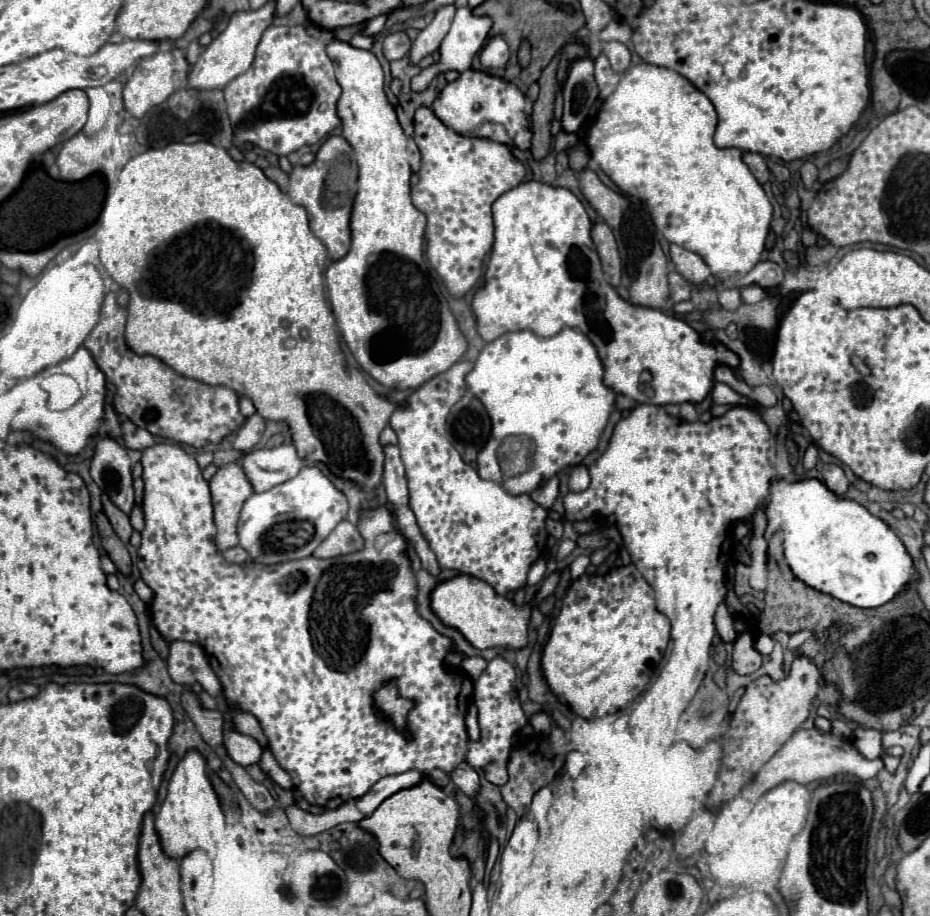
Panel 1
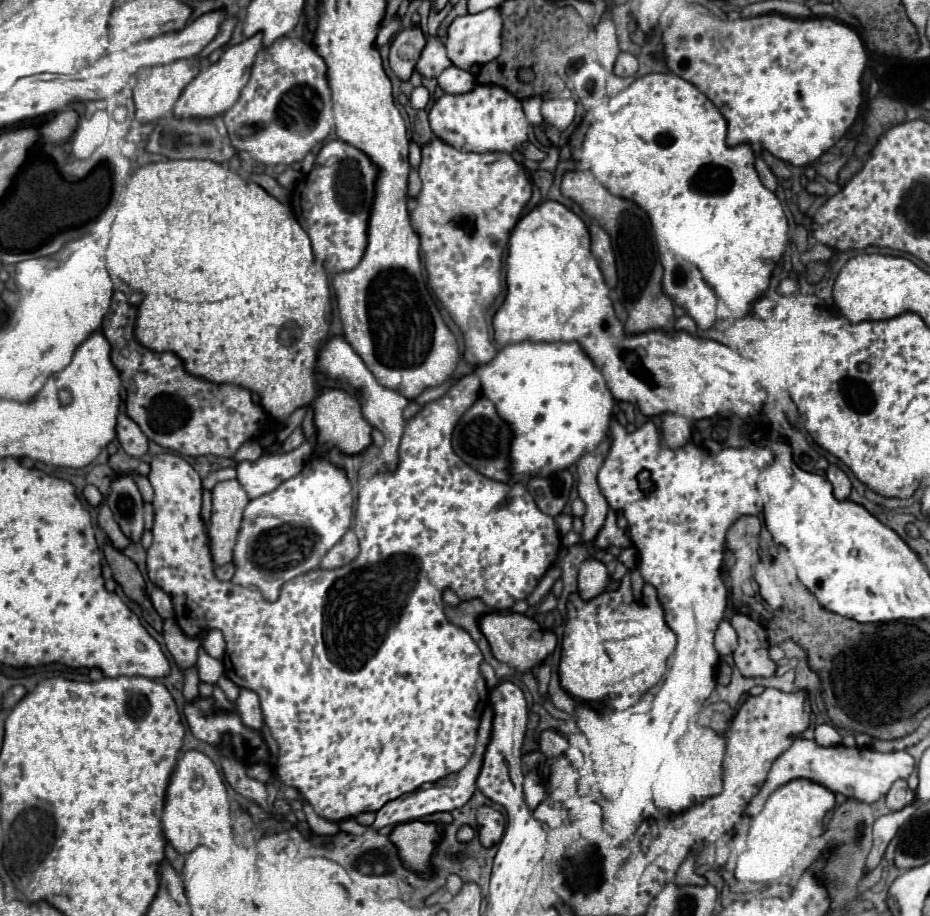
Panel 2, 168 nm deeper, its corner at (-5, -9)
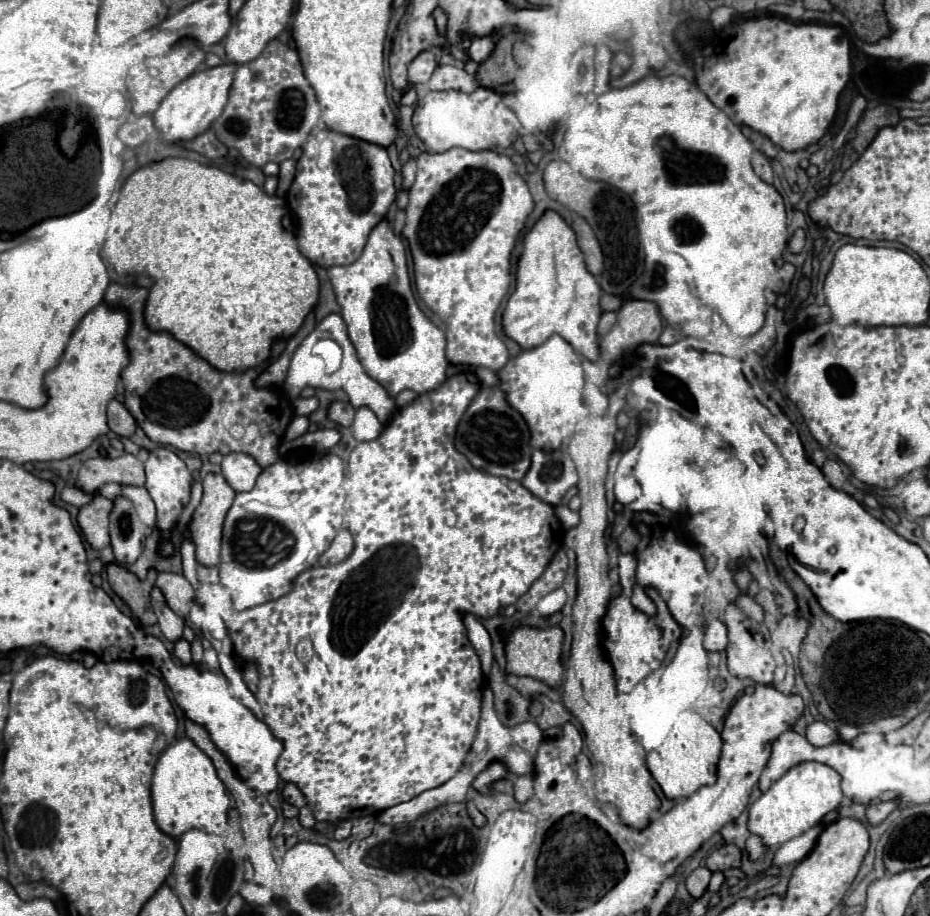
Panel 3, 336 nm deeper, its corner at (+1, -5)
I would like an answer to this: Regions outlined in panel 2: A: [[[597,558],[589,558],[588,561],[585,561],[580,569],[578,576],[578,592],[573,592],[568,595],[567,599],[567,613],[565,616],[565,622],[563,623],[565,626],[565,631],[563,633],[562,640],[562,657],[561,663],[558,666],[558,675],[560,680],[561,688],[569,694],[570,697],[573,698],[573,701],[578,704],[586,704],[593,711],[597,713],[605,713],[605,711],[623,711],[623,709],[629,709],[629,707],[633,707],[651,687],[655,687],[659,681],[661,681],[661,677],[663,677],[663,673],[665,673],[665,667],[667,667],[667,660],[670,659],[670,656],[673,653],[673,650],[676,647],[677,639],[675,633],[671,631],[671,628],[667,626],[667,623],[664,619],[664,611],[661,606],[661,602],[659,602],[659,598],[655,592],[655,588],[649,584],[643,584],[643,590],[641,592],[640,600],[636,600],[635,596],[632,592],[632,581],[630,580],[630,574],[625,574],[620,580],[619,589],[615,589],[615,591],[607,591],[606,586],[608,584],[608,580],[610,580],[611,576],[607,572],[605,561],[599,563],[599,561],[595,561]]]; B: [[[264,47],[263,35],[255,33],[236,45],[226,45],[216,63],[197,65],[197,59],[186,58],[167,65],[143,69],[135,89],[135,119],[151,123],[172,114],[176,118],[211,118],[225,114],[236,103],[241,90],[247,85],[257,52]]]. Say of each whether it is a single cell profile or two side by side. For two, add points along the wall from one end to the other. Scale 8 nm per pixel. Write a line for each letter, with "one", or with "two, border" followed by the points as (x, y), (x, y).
A: two, border (605, 590), (591, 598), (583, 598), (578, 591)
B: two, border (201, 66), (199, 72), (183, 88), (171, 107), (172, 113)

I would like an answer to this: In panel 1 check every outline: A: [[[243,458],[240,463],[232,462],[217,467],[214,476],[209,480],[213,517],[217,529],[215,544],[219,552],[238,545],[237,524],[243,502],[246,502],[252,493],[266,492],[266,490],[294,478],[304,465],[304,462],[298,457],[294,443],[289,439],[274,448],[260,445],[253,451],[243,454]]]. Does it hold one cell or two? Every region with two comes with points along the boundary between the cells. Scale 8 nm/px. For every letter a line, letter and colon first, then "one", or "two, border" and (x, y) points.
A: two, border (240, 462), (243, 473), (253, 492)

